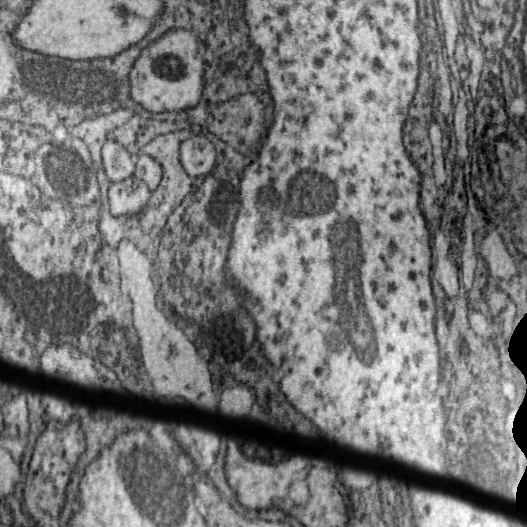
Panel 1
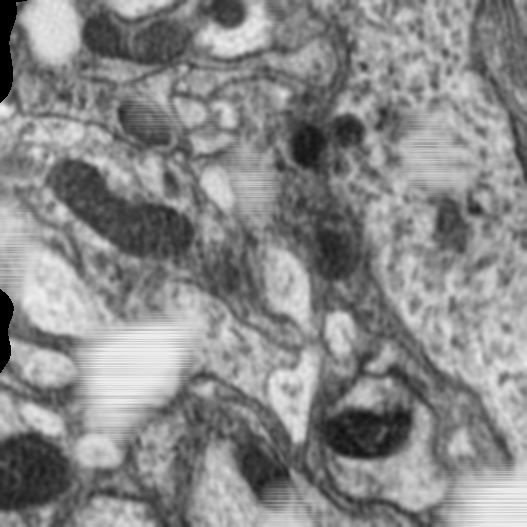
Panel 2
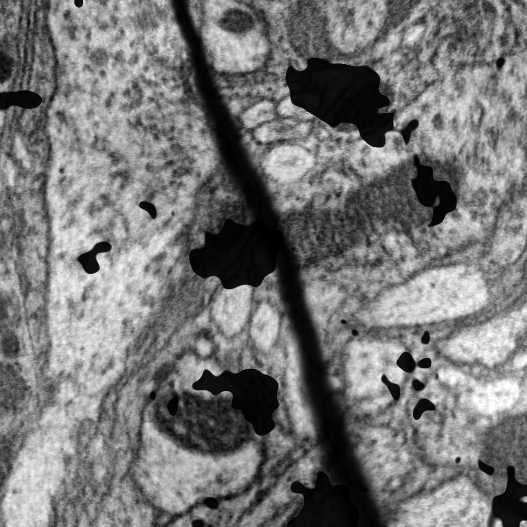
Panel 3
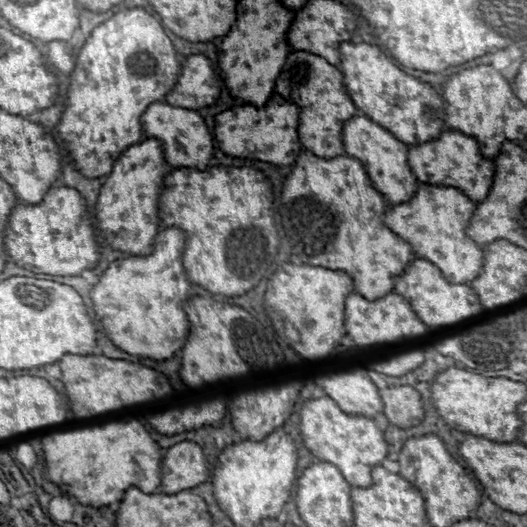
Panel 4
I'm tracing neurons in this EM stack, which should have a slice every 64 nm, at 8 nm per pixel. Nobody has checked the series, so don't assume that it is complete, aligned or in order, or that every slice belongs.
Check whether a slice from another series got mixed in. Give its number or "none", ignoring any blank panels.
4

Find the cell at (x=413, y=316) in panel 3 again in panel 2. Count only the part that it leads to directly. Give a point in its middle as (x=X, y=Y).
(x=46, y=290)

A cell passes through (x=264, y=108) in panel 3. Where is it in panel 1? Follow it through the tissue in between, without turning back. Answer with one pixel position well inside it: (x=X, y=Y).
(x=147, y=169)

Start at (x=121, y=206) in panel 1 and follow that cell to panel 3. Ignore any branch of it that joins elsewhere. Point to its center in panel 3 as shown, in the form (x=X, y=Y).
(x=277, y=129)

